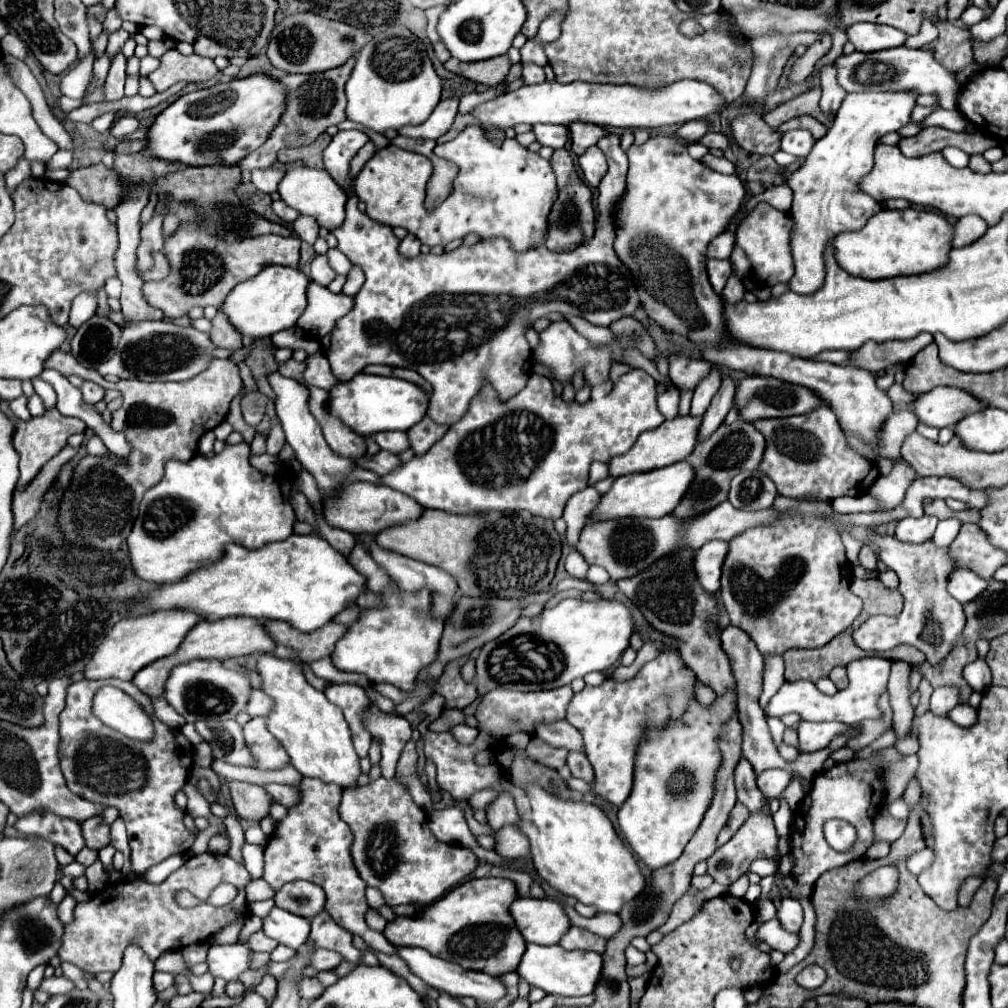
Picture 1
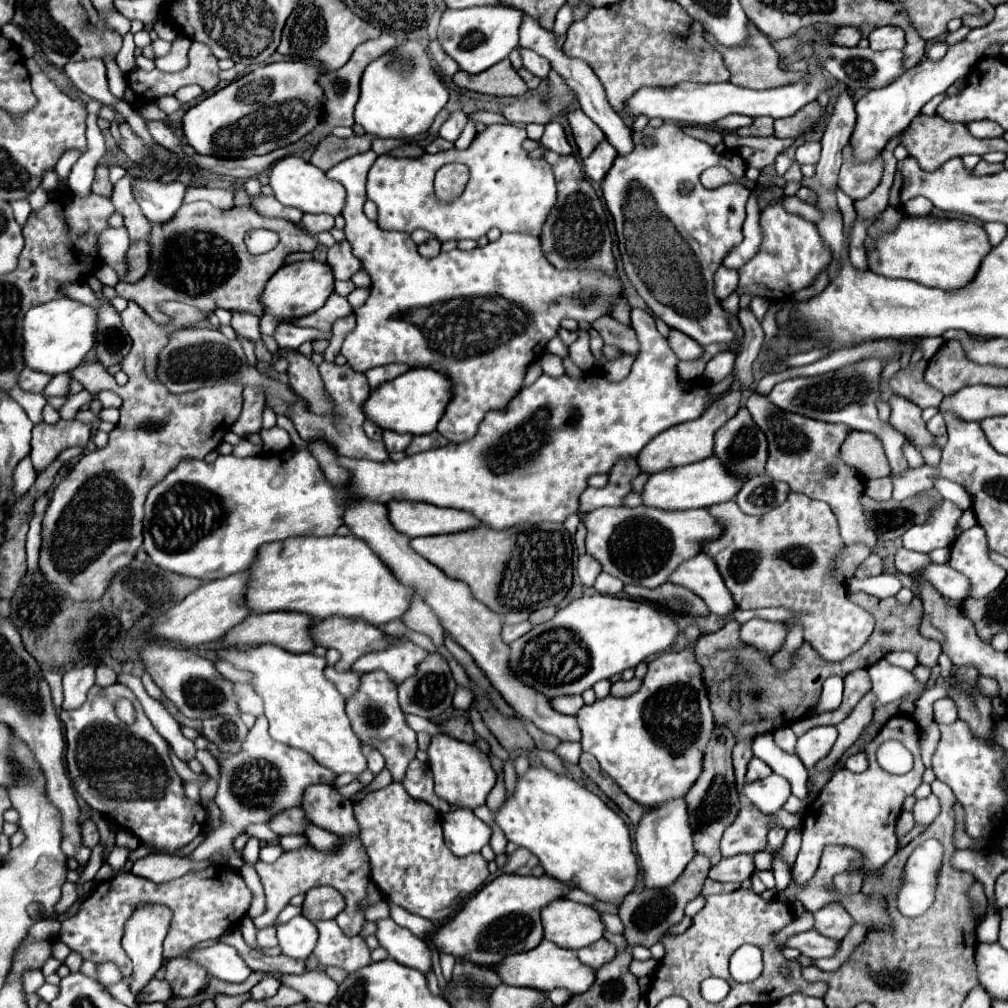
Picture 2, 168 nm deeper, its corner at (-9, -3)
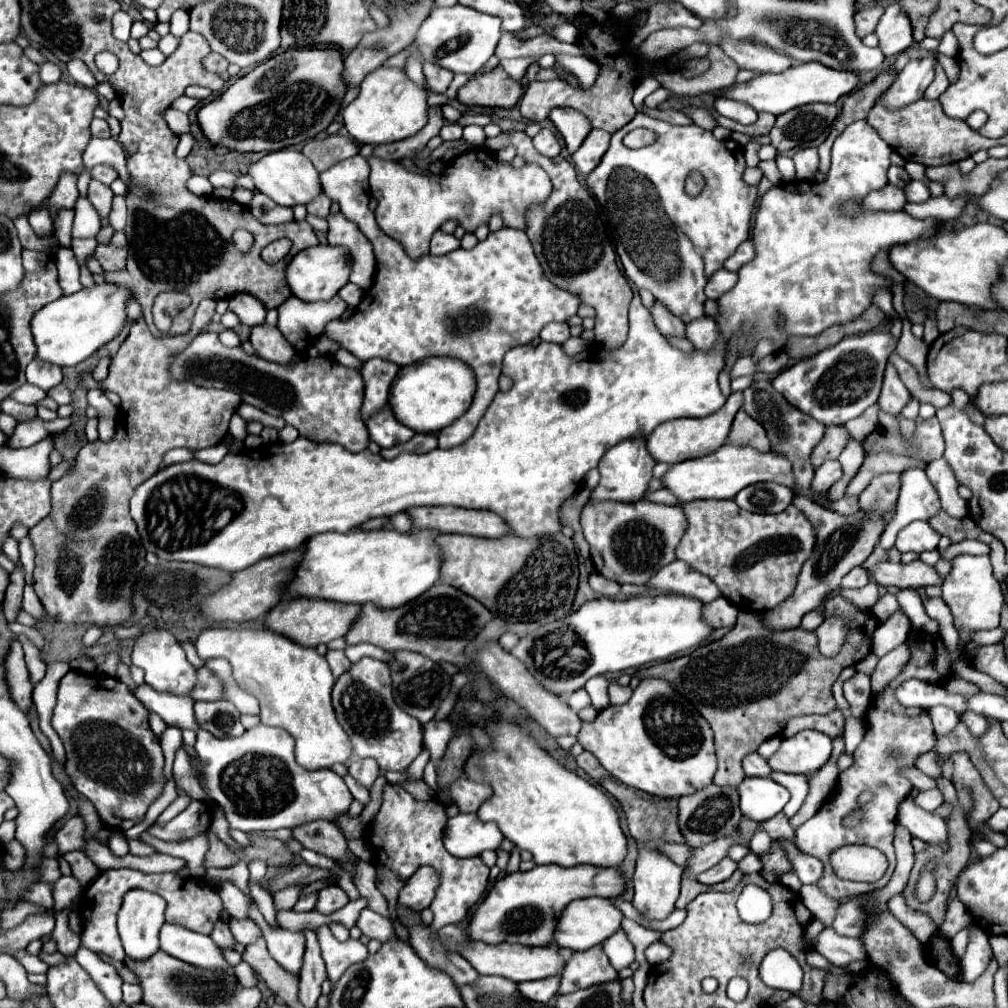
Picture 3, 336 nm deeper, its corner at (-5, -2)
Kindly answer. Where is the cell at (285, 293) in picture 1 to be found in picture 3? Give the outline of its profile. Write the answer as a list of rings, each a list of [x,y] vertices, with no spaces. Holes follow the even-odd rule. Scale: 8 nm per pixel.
[[[317,244],[315,248],[305,248],[289,262],[287,284],[291,286],[291,292],[297,298],[305,302],[317,302],[317,300],[333,298],[349,282],[349,274],[351,274],[351,260],[347,260],[347,248]]]

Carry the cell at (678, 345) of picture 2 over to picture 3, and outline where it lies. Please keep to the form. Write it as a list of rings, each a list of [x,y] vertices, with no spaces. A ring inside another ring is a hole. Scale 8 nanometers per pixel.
[[[659,300],[653,302],[651,306],[651,316],[655,320],[655,326],[659,328],[659,332],[663,336],[685,336],[685,324],[681,318],[677,318],[675,314],[669,312],[667,306],[663,306]]]

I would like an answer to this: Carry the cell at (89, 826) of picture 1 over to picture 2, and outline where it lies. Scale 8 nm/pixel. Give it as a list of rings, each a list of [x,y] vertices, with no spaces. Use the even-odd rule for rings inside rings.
[[[87,819],[87,821],[83,823],[83,845],[87,845],[89,849],[93,849],[97,843],[99,843],[97,825],[95,825],[91,819]]]

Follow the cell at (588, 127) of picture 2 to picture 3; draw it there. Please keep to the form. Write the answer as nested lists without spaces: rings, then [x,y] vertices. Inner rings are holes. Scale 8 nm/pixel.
[[[553,108],[549,112],[549,120],[563,136],[569,154],[573,154],[583,144],[585,136],[591,132],[591,122],[573,108]]]

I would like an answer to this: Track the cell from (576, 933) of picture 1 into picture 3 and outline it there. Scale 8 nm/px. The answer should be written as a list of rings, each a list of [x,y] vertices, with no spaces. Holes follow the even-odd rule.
[[[595,946],[585,952],[573,952],[571,960],[563,968],[559,994],[571,994],[581,988],[591,988],[595,984],[613,980],[619,980],[619,974],[615,972],[615,968],[611,968],[603,946]]]

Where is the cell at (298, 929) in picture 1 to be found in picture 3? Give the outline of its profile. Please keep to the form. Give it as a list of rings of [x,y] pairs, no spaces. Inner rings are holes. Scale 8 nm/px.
[[[251,904],[249,908],[249,918],[259,924],[265,940],[267,940],[267,948],[273,956],[273,960],[287,968],[287,972],[299,976],[299,968],[303,966],[303,952],[305,952],[305,936],[301,932],[289,932],[289,930],[271,930],[263,918],[263,914],[255,908],[255,904]]]

